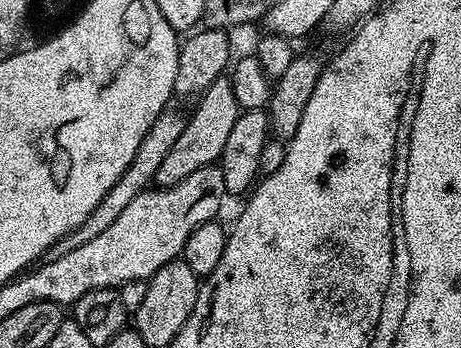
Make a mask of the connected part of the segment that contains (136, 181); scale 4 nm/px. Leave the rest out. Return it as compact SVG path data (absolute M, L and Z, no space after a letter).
M167 110L160 114L160 118L156 118L156 122L152 122L152 126L148 130L148 134L144 134L144 142L140 142L140 146L136 150L136 158L132 158L132 162L128 166L128 170L123 174L116 186L112 186L112 190L108 190L108 194L104 194L104 198L100 198L100 206L96 206L96 210L92 210L92 214L88 214L88 218L84 218L84 222L80 222L80 226L76 226L76 230L72 230L64 238L60 238L55 244L46 251L46 260L55 260L64 254L68 254L68 250L76 250L76 246L84 246L84 242L89 242L92 238L97 238L104 230L108 230L108 226L112 226L112 222L116 222L116 218L120 218L120 214L128 206L128 202L132 202L132 198L136 198L136 194L147 191L154 184L154 175L156 170L160 170L160 162L164 162L168 150L172 150L172 146L176 142L176 138L180 138L180 134L184 134L186 129L187 117L181 116L178 112Z

